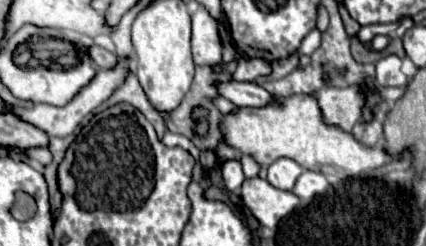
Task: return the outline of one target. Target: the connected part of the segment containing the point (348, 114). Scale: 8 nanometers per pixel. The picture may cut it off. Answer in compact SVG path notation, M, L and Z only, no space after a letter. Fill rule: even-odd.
M366 84L348 86L348 88L322 88L314 94L322 112L326 114L328 124L336 124L350 132L350 128L360 120L366 106Z

